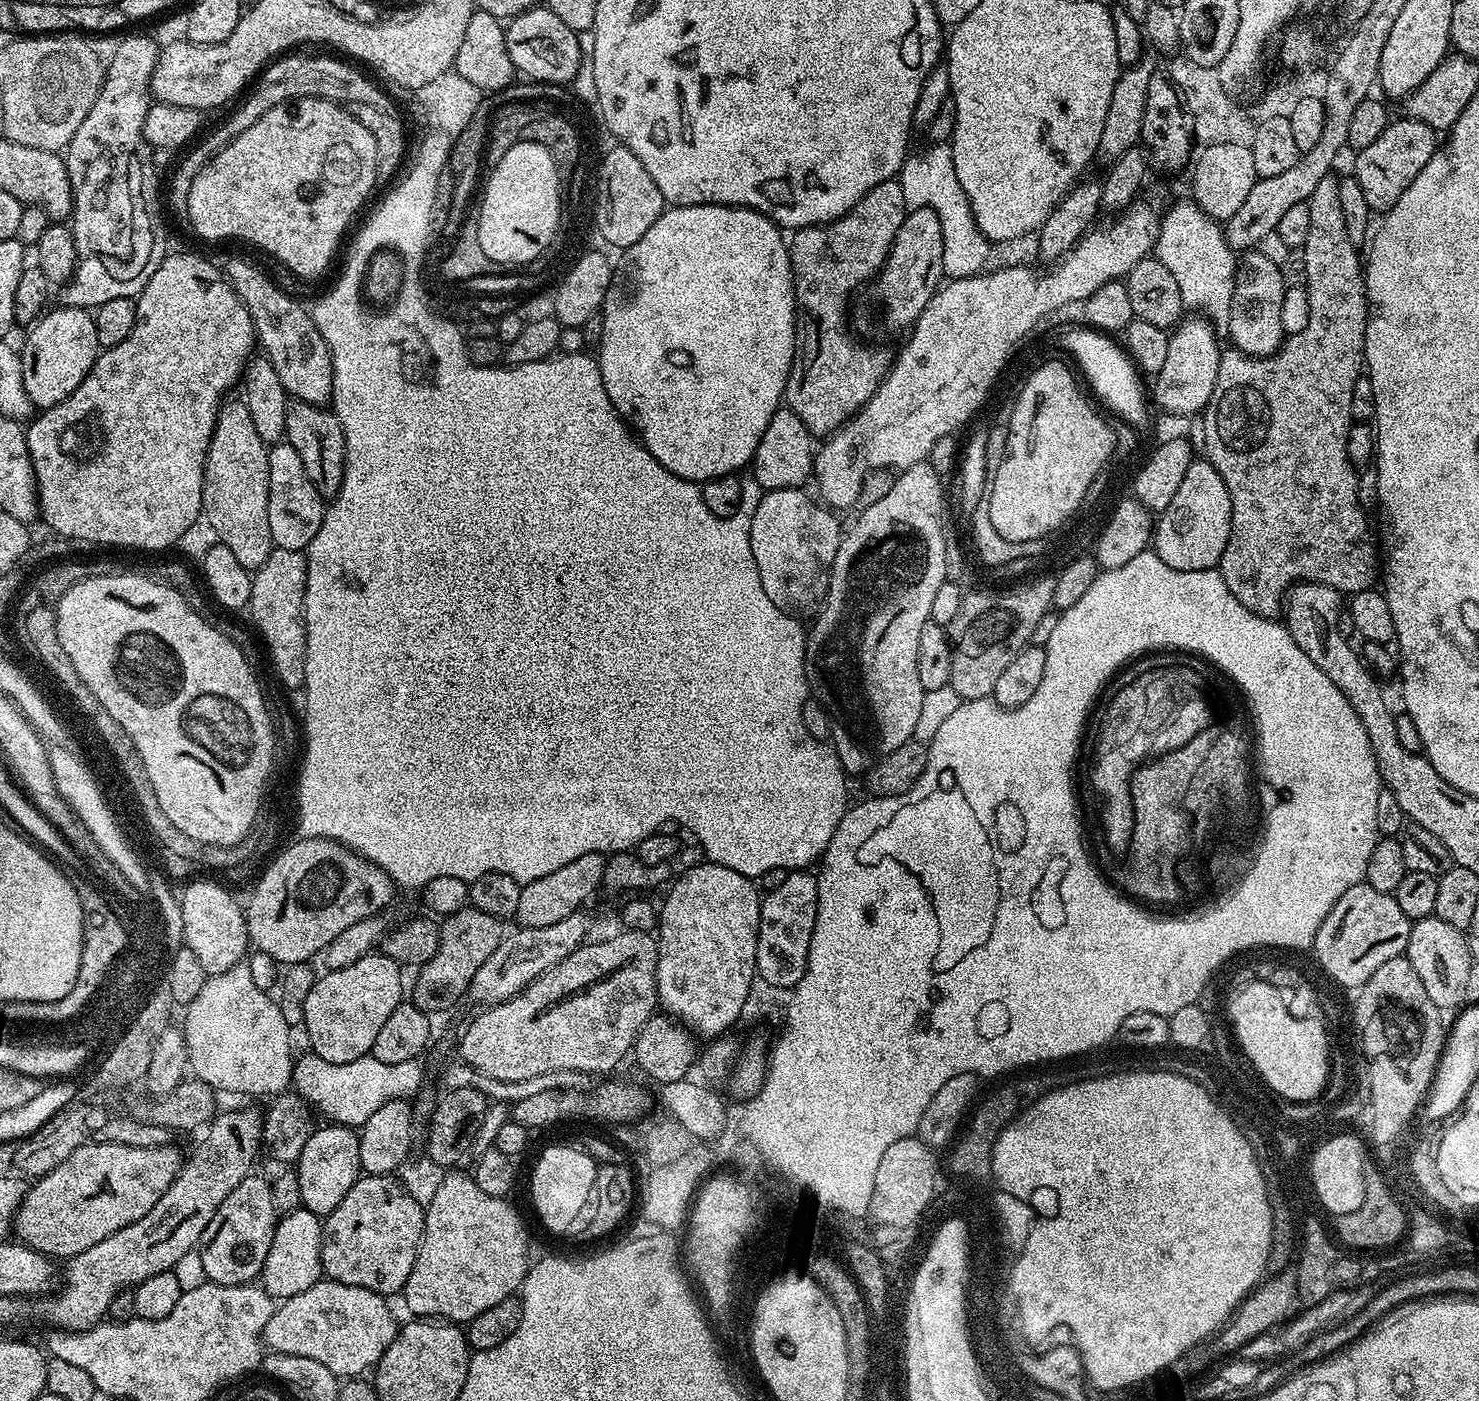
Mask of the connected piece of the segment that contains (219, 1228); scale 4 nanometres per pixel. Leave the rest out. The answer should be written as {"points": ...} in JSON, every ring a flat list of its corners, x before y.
{"points":[[250,1174,234,1190,230,1190,230,1195,226,1197,226,1202,218,1206,218,1214,210,1218,210,1226,202,1234,198,1251,202,1258,202,1270,206,1270,208,1280,214,1284,225,1284,234,1286,235,1284,250,1284,259,1277,262,1266,266,1262,266,1254,270,1254,270,1242,274,1242,274,1230,278,1213,274,1206,274,1194,272,1185,267,1179]]}

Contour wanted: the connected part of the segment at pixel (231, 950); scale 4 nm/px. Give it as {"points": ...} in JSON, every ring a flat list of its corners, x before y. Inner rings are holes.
{"points":[[196,880,185,886,179,903,184,927,183,943,194,950,198,962,202,962,202,970,206,970,209,977,228,971,245,959,250,941,246,912,241,901,239,904,222,885,212,880]]}

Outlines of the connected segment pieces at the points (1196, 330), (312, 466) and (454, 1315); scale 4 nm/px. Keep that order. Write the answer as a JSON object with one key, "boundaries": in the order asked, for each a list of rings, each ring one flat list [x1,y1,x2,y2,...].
{"boundaries":[[[1185,319,1169,335,1170,350,1166,350,1166,362,1154,378,1156,400,1172,416,1192,416,1203,413,1214,394,1218,378,1218,362,1222,344,1216,341,1217,329,1207,319]],[[292,400,286,410,286,430,284,440,298,450,302,457,302,466,306,466,306,475,318,490,318,494,331,498,338,494,344,477,344,459,346,458,346,438,342,422,338,422,335,412,318,404,307,404,301,400]],[[445,1171,441,1185,424,1210,424,1236,420,1240,414,1270,410,1278,406,1278,402,1293,405,1306,416,1318,439,1318,444,1322,470,1321,482,1314,482,1310,490,1310,490,1306,495,1306,506,1297,516,1296,530,1267,527,1260,530,1235,524,1229,519,1214,508,1205,505,1197,491,1196,478,1190,475,1179,469,1173,467,1176,460,1171]]]}

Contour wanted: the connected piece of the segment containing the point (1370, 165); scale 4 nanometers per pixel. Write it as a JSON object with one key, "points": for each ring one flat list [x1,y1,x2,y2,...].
{"points":[[1407,118,1393,119,1375,142,1370,142,1370,146,1355,153,1354,175,1358,184,1362,186,1362,195,1366,197,1369,209,1377,214,1389,212,1394,202,1398,202,1398,198,1406,194,1406,186,1410,186,1410,182,1418,178,1422,166,1426,166,1426,162,1430,162,1430,158,1437,151,1438,133,1426,126,1426,122]]}

